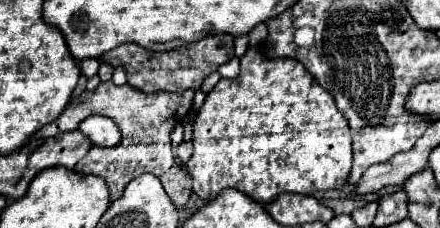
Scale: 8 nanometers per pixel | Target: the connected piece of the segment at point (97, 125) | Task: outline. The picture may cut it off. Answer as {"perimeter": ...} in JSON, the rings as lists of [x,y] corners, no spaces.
{"perimeter":[[[89,116],[79,124],[79,130],[87,134],[95,146],[115,146],[121,142],[121,132],[115,122],[103,116]]]}

